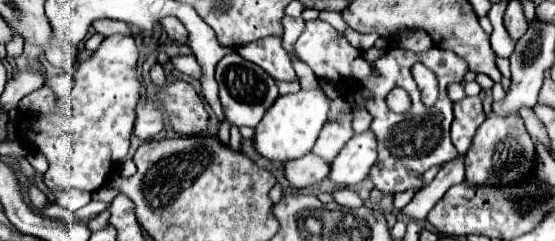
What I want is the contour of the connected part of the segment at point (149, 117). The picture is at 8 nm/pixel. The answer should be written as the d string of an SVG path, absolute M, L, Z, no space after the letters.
M143 101L137 105L137 119L135 119L135 135L145 139L153 139L163 129L163 119L159 109L153 103Z

